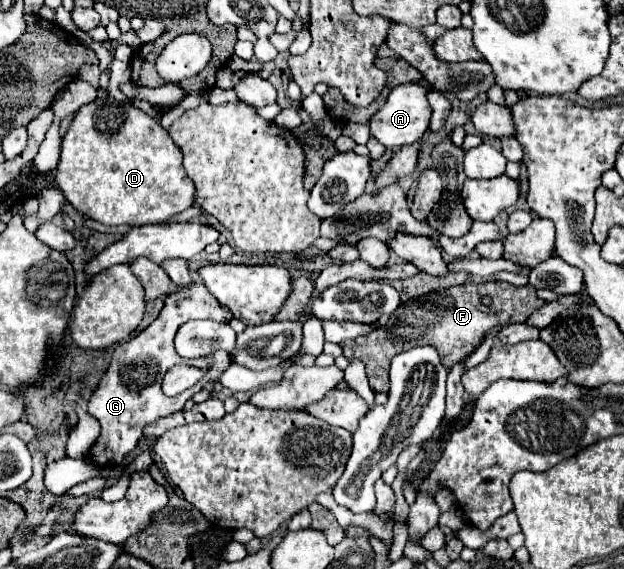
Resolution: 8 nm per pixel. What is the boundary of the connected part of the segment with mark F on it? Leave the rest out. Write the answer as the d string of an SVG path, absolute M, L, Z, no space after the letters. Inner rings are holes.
M488 282L488 284L462 284L454 288L444 288L436 290L434 298L432 294L408 300L396 310L386 324L376 328L368 336L358 336L356 340L344 340L340 342L340 348L344 356L352 360L360 360L366 366L366 374L370 380L370 388L374 392L384 392L388 394L388 370L390 370L390 360L414 346L434 346L440 354L440 360L446 368L452 368L452 364L464 360L480 340L488 334L492 326L504 324L510 318L514 322L524 322L530 312L538 310L544 302L536 296L534 286L512 286L508 282ZM490 296L492 304L484 306L482 298Z

